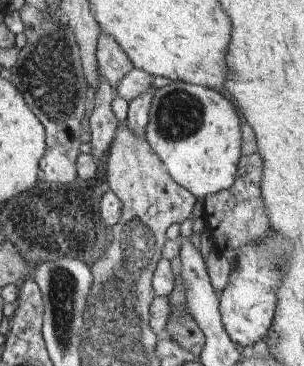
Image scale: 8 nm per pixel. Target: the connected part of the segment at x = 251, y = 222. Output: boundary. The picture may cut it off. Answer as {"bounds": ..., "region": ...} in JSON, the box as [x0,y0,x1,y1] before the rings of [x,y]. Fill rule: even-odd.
{"bounds":[202,151,270,264],"region":[[[256,151],[249,155],[241,155],[237,162],[234,182],[227,189],[204,198],[202,216],[209,239],[212,246],[222,252],[230,264],[235,261],[236,249],[250,241],[259,241],[270,230],[259,187],[263,171],[262,161]]]}

